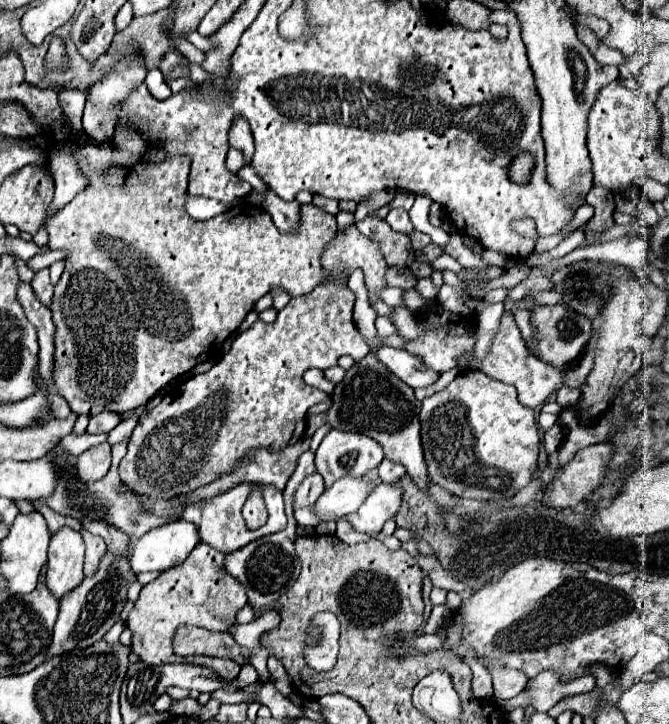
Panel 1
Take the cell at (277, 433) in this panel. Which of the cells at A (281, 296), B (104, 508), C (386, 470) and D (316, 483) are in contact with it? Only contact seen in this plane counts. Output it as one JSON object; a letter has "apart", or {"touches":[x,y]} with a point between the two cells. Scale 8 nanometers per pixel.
{"A":{"touches":[285,304]},"B":{"touches":[120,461]},"C":"apart","D":"apart"}

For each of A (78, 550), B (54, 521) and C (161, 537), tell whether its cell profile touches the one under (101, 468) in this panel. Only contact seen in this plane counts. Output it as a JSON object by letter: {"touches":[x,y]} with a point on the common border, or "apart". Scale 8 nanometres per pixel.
{"A":"apart","B":"apart","C":"apart"}

